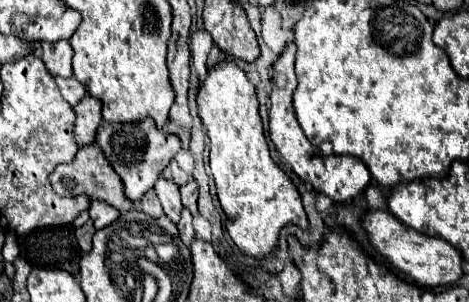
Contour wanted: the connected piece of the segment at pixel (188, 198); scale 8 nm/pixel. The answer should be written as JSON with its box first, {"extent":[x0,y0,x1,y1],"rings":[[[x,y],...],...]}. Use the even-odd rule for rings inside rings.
{"extent":[181,181,197,215],"rings":[[[189,181],[187,185],[181,187],[181,201],[193,215],[197,215],[197,183],[195,181]]]}

